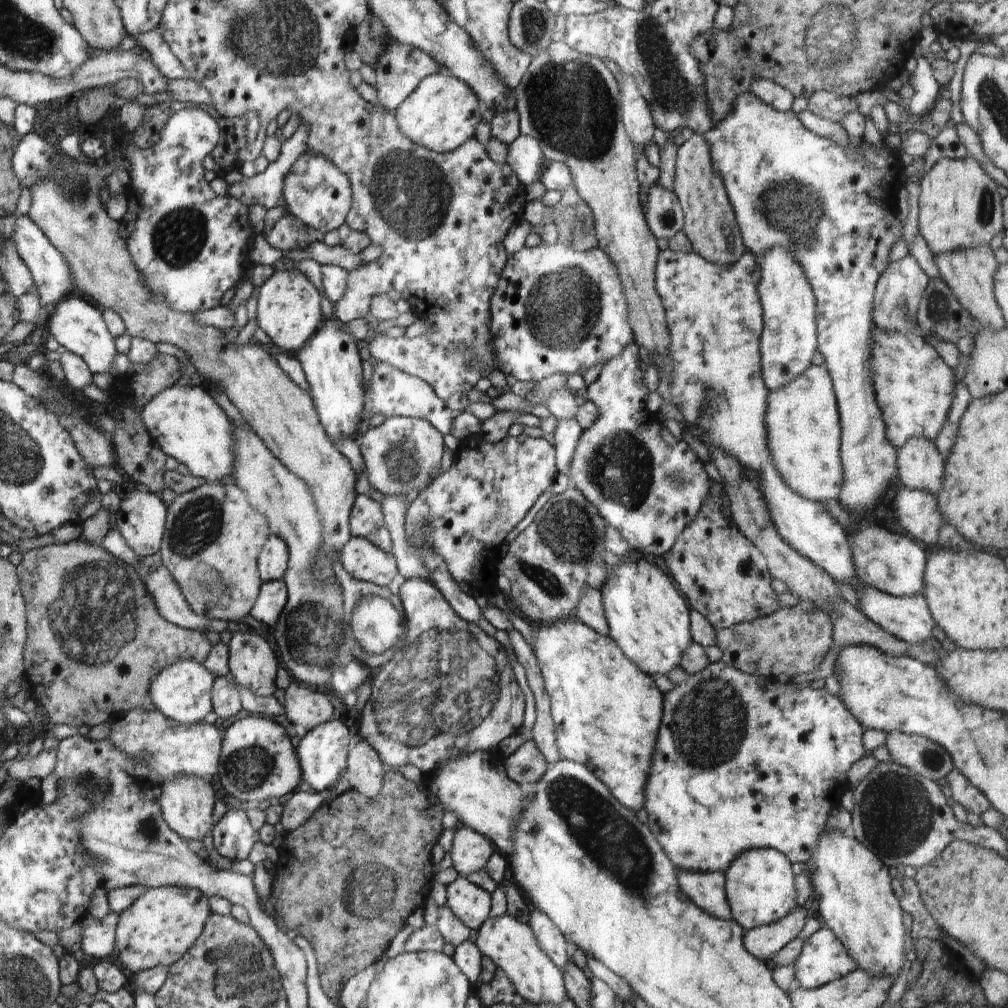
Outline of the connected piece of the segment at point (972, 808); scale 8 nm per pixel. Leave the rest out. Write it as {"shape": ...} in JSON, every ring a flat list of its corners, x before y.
{"shape":[[954,767,946,776,946,792,967,812,981,815,991,807,989,800]]}

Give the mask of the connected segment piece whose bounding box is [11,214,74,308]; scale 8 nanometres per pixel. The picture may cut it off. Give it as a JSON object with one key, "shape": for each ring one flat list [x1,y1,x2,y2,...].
{"shape":[[15,215,15,225,11,232,11,240,18,250,18,254,32,273,34,285,42,306,55,306,60,299,67,297,74,289,69,266,60,251,57,251,45,234,36,226,28,215]]}

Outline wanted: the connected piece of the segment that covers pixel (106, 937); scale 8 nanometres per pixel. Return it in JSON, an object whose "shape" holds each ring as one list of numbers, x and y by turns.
{"shape":[[110,910,102,919,96,920,92,915,87,916,83,922,83,937,81,950,88,956,98,960,112,956,116,944,116,927,119,914]]}

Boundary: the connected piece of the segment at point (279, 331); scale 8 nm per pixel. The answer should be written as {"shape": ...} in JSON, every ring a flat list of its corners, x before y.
{"shape":[[293,268,275,273,258,290,257,324,271,340,273,350,299,351,322,324,320,294,308,278]]}

